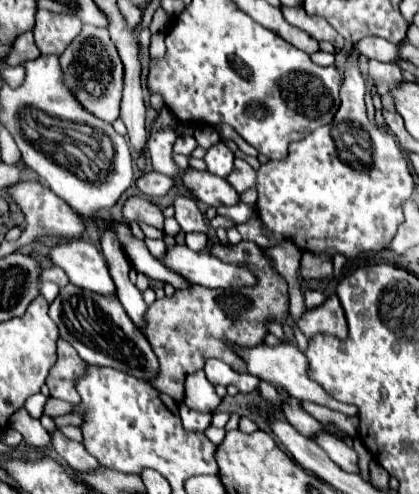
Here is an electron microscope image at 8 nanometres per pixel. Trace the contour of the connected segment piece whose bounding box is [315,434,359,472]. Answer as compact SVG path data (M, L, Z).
M329 434L317 436L315 442L327 452L327 456L329 456L339 468L343 468L345 472L359 472L359 456L357 456L355 448L347 446L343 440L339 440L339 438L335 438L335 436L329 436Z

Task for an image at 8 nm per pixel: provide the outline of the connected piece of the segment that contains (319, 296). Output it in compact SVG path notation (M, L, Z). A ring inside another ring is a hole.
M311 288L305 292L305 306L307 306L309 310L321 306L321 302L325 302L323 292L319 292L319 290L311 290Z

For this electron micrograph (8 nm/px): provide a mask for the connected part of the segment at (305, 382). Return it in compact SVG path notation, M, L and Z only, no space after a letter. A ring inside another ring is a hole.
M261 344L261 346L255 346L255 348L249 348L249 350L241 350L241 348L235 348L237 354L247 362L247 370L249 374L257 376L259 380L265 380L273 386L283 386L293 398L297 400L309 400L309 402L315 402L315 404L321 404L321 406L327 406L331 410L337 410L337 412L343 412L347 416L357 416L357 406L351 406L351 404L343 404L339 400L333 400L333 396L329 396L329 392L325 392L315 380L309 380L309 372L307 372L307 364L309 360L299 352L297 346L291 346L291 344L279 344L279 346L267 346L267 344Z

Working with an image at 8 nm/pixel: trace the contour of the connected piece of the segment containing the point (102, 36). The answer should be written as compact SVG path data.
M83 26L81 34L61 54L59 62L65 72L65 82L79 98L79 102L101 120L113 122L119 116L123 68L121 68L121 58L117 56L117 46L109 36L109 30L97 26Z

